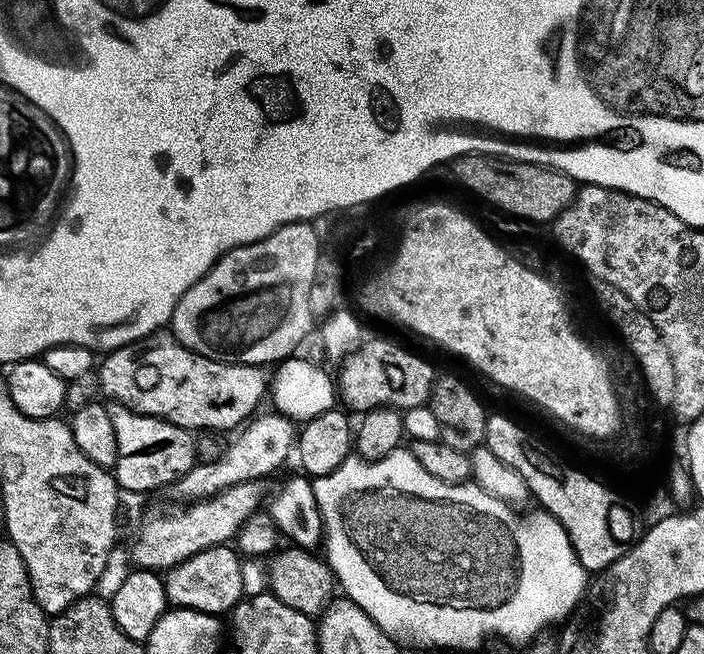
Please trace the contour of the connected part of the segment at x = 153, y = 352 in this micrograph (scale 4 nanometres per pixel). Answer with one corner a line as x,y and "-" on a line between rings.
161,330
159,332
152,332
149,336
144,336
140,340
135,340
129,344
124,344
120,348
111,349
107,353
108,356
104,361
99,361
98,364
98,375
100,378
100,390
101,393
109,401
121,404
129,408
131,412
137,412
143,416
153,416
159,420
165,420
170,422
174,426
179,428
186,428
189,430
207,430
209,433
215,434
228,434
228,431
233,428
233,430
239,429
241,425
245,423
257,411
256,407
260,404
260,399
265,399
266,393
270,388
270,372
267,367
258,364
227,364
221,360
215,360
214,358
206,358
202,354
198,354
194,350
190,350
186,346
182,346
182,342
178,342
178,338
173,336
171,331

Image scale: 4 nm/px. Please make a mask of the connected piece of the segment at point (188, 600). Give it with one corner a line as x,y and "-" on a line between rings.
219,544
207,548
176,564
163,573
164,589
169,605
175,608
189,608
206,615
219,617
231,613
245,594
242,586
242,560
235,547

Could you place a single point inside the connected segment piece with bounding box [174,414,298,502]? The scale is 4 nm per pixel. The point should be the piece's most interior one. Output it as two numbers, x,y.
264,444

